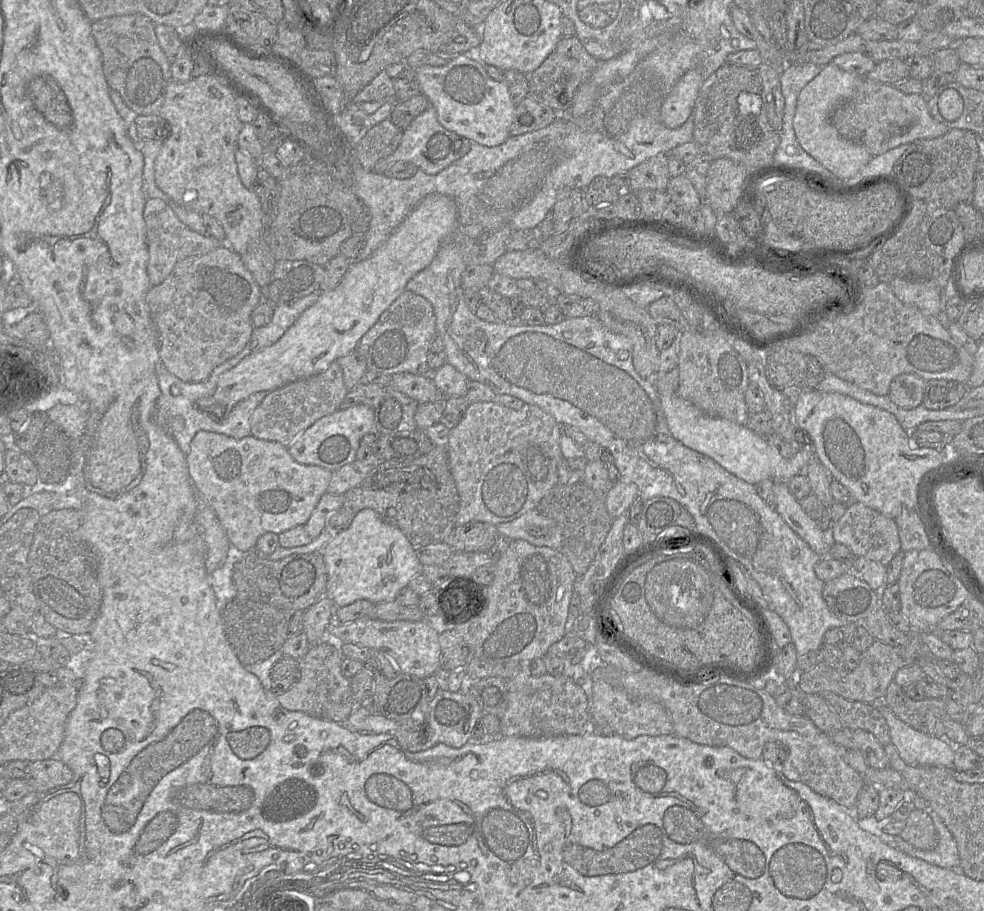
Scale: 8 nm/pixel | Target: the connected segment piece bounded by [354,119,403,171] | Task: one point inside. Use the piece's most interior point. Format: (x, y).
(383, 139)

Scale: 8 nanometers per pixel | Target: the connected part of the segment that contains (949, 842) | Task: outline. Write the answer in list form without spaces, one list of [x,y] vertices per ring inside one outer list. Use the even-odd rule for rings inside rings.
[[[932,809],[926,811],[931,817],[938,833],[938,844],[932,850],[920,850],[907,843],[915,849],[915,856],[930,864],[951,869],[960,866],[960,856],[957,843],[953,834],[949,831],[943,820]]]

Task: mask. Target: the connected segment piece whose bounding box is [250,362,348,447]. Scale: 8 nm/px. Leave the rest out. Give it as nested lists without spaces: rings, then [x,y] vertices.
[[[333,362],[325,371],[317,375],[268,392],[251,416],[251,435],[259,439],[279,442],[288,447],[317,420],[339,410],[347,392],[342,368],[338,362]]]

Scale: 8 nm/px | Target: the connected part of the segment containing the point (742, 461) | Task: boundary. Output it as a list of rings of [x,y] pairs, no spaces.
[[[678,345],[660,352],[660,366],[654,383],[660,396],[661,405],[671,435],[687,448],[705,455],[725,470],[747,483],[756,485],[764,479],[775,483],[788,483],[803,467],[815,457],[815,446],[802,445],[793,457],[784,458],[774,446],[747,425],[739,425],[727,419],[710,417],[689,401],[680,398],[667,382],[667,372],[678,366]]]

